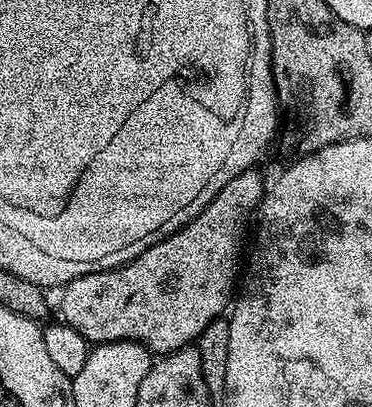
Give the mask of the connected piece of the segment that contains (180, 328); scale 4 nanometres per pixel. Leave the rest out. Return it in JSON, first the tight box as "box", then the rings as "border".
{"box":[61,168,267,356],"border":[[[258,168],[240,172],[240,176],[232,176],[232,180],[220,188],[218,195],[192,221],[140,252],[140,256],[131,262],[111,270],[73,278],[61,287],[61,321],[76,328],[76,332],[80,332],[80,336],[84,336],[91,344],[138,342],[154,356],[171,354],[197,343],[204,328],[208,328],[212,320],[223,317],[235,297],[236,283],[240,278],[238,257],[242,254],[242,241],[246,238],[246,221],[249,218],[251,221],[252,215],[259,209],[267,189],[267,183],[262,183]]]}

